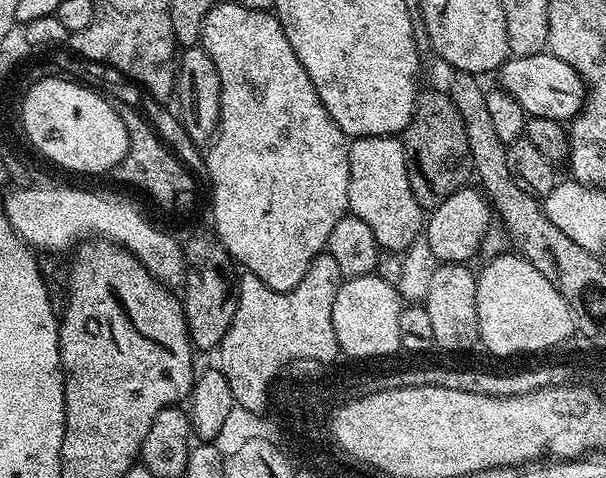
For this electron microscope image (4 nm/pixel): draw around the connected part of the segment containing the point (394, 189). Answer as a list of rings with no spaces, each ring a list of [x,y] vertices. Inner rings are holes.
[[[372,135],[366,139],[354,138],[348,149],[349,211],[371,225],[378,248],[405,252],[416,239],[422,238],[423,209],[415,201],[415,193],[411,193],[404,142],[388,135]]]

